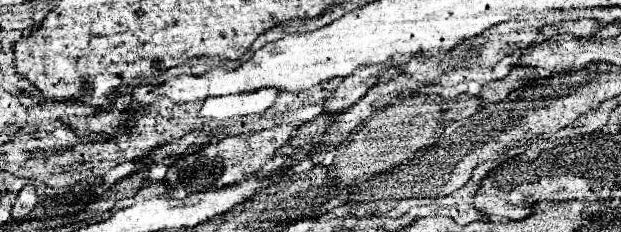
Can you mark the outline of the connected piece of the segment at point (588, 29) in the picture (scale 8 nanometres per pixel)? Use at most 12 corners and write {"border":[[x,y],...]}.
{"border":[[593,19],[561,21],[543,25],[541,33],[549,39],[557,33],[591,37],[599,29]]}

